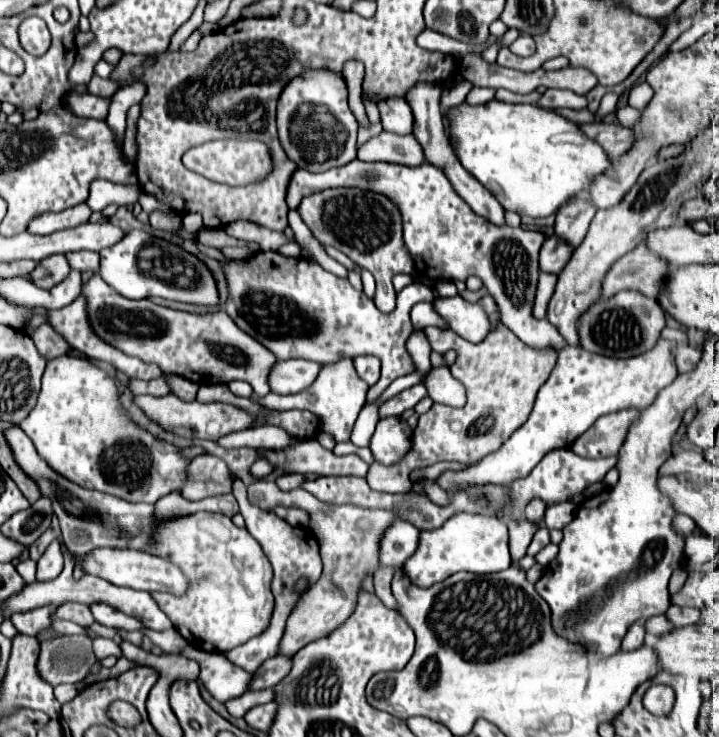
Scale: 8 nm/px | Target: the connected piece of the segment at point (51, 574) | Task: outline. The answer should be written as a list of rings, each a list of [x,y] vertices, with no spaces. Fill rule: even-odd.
[[[53,541],[41,559],[37,561],[37,581],[51,581],[63,569],[63,555],[59,551],[59,541]]]

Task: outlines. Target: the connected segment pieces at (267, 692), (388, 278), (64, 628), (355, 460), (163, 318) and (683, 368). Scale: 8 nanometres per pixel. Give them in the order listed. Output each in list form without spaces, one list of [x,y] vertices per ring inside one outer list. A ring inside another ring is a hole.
[[[261,689],[261,691],[247,691],[245,695],[231,699],[225,703],[227,711],[235,717],[243,717],[249,709],[253,709],[255,705],[263,705],[275,699],[275,691],[273,689]]]
[[[325,189],[321,193],[309,195],[299,205],[299,215],[303,223],[313,231],[325,245],[333,245],[343,251],[353,263],[373,273],[377,281],[377,293],[373,297],[381,313],[391,313],[396,307],[396,291],[393,277],[397,273],[415,273],[413,257],[405,251],[403,241],[403,221],[399,207],[381,193],[363,191],[363,189]]]
[[[53,613],[51,620],[52,620],[51,626],[61,634],[77,634],[77,633],[86,634],[86,631],[84,628],[77,626],[77,624],[71,621],[58,619],[55,613]]]
[[[303,441],[281,451],[263,451],[265,457],[289,473],[317,473],[317,475],[355,475],[367,477],[369,465],[357,455],[337,457],[323,449],[317,441]]]
[[[93,275],[89,283],[83,285],[83,295],[89,301],[89,319],[95,333],[125,355],[145,363],[157,363],[165,375],[181,375],[199,385],[231,383],[239,379],[247,381],[257,397],[271,391],[269,373],[279,359],[251,335],[241,331],[227,313],[193,315],[157,307],[149,303],[149,299],[131,301],[117,295],[99,275]]]
[[[677,347],[675,349],[675,365],[679,373],[693,371],[697,367],[697,361],[701,361],[701,351],[695,347]]]

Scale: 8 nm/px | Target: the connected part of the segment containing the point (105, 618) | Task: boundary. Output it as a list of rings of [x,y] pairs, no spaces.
[[[95,603],[91,605],[91,611],[93,611],[93,617],[97,623],[101,625],[107,625],[107,627],[115,627],[115,629],[123,629],[123,631],[143,631],[145,625],[139,621],[139,619],[133,619],[105,603]]]

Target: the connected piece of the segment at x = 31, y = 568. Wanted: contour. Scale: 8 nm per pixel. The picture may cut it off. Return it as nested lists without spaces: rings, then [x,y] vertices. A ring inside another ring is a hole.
[[[23,559],[23,561],[19,561],[17,573],[25,579],[25,583],[33,583],[33,581],[35,581],[35,561],[33,561],[33,559]]]

